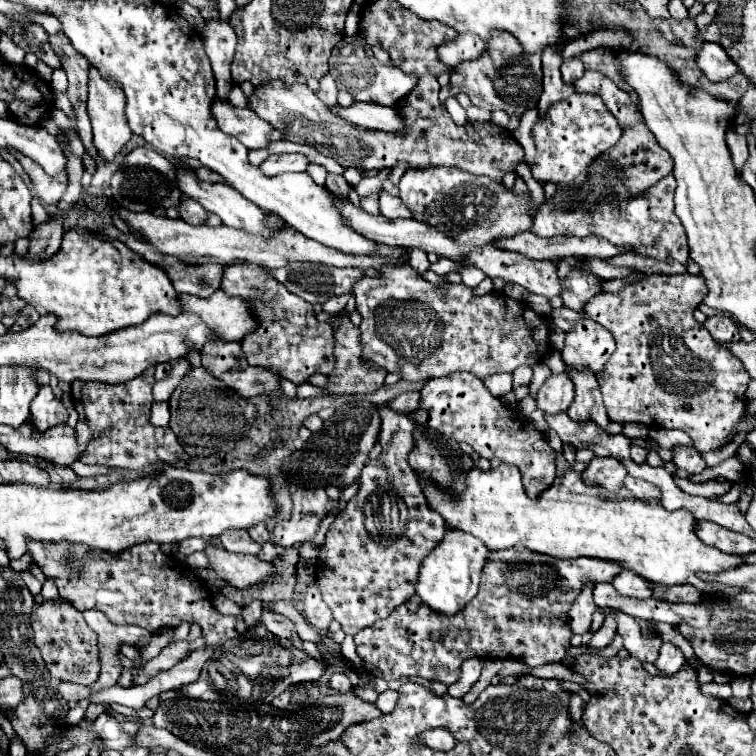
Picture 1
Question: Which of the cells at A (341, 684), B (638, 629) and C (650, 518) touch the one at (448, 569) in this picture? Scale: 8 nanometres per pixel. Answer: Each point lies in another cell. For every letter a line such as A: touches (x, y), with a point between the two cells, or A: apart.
A: apart
B: apart
C: touches (471, 535)

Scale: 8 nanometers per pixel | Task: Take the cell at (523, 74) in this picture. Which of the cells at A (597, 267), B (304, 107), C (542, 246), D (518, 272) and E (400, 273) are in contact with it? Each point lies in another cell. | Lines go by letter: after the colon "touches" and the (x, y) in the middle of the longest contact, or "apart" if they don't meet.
A: apart
B: touches (439, 99)
C: apart
D: apart
E: apart

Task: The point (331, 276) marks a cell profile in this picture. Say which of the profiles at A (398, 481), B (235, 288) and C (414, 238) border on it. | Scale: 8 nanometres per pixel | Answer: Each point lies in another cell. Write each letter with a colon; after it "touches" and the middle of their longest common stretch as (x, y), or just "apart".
A: apart
B: touches (291, 291)
C: apart

